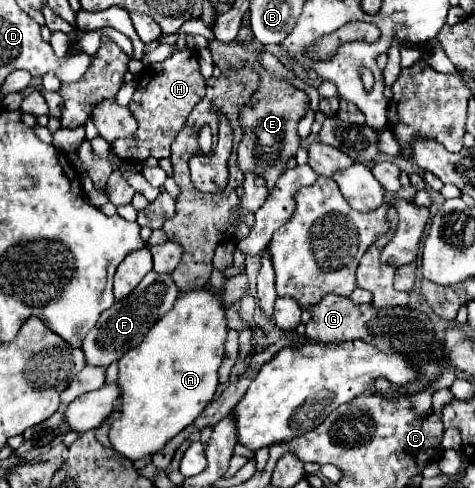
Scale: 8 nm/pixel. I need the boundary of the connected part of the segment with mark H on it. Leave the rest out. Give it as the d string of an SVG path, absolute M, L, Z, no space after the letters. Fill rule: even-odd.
M173 45L173 53L169 59L155 63L147 67L137 83L137 91L129 103L131 113L135 115L139 127L131 137L117 139L113 143L115 153L129 161L129 163L141 163L149 157L163 159L171 153L171 143L179 129L183 129L183 121L187 121L187 115L191 109L205 97L205 77L199 71L199 61L195 49L183 45Z

